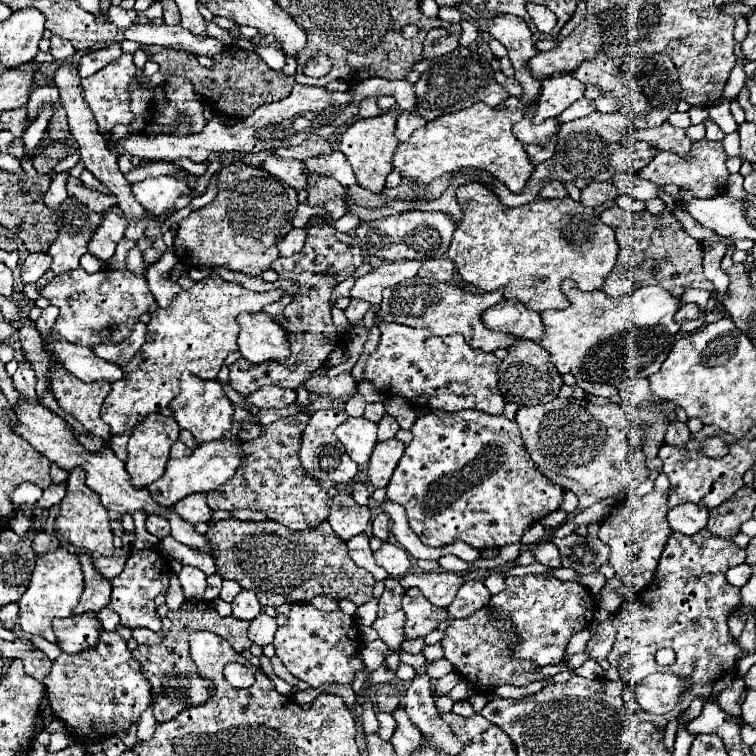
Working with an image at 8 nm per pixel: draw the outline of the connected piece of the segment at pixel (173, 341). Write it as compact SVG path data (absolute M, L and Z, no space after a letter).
M212 274L196 282L192 288L180 290L168 308L158 308L152 312L150 322L146 324L148 334L144 346L130 362L120 366L124 370L124 378L112 384L112 390L102 404L102 420L110 426L112 452L126 462L126 442L130 438L130 430L144 416L166 408L178 396L180 374L188 370L200 380L214 380L224 364L224 358L238 350L236 338L240 326L236 316L242 310L260 312L266 304L276 302L282 294L282 288L270 292L250 292Z

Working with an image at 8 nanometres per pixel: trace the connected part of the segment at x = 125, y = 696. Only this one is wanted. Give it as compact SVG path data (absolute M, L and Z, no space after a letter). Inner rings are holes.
M100 632L100 640L92 650L60 654L52 662L44 688L54 716L62 720L70 736L80 742L102 742L130 730L140 714L152 704L150 684L118 632Z

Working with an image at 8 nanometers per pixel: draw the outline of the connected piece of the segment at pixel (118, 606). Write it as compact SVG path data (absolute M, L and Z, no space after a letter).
M132 550L124 570L116 576L112 584L112 596L108 608L116 610L120 616L120 624L126 628L148 628L152 632L160 630L160 620L156 618L154 598L168 590L168 580L172 576L170 562L156 550Z

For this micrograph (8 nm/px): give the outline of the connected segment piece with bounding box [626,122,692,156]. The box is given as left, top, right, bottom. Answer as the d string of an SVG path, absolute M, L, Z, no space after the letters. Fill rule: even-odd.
M664 122L652 130L636 130L626 136L628 142L648 142L652 148L658 150L672 150L680 156L688 156L692 140L686 136L684 128L676 128L670 122Z

